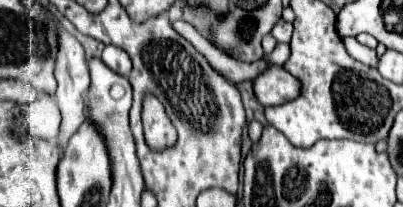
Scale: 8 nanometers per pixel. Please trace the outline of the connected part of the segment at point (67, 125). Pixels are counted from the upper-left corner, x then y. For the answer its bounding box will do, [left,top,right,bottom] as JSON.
[56,30,90,152]

